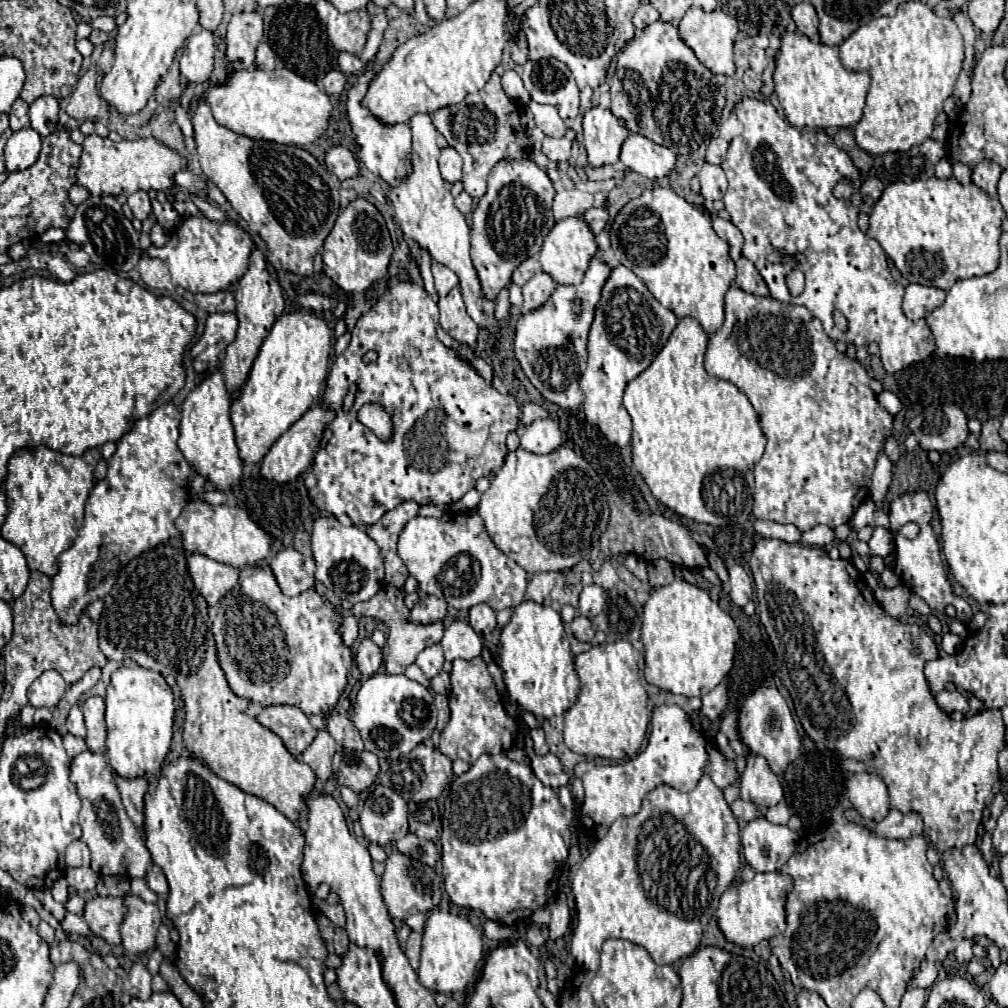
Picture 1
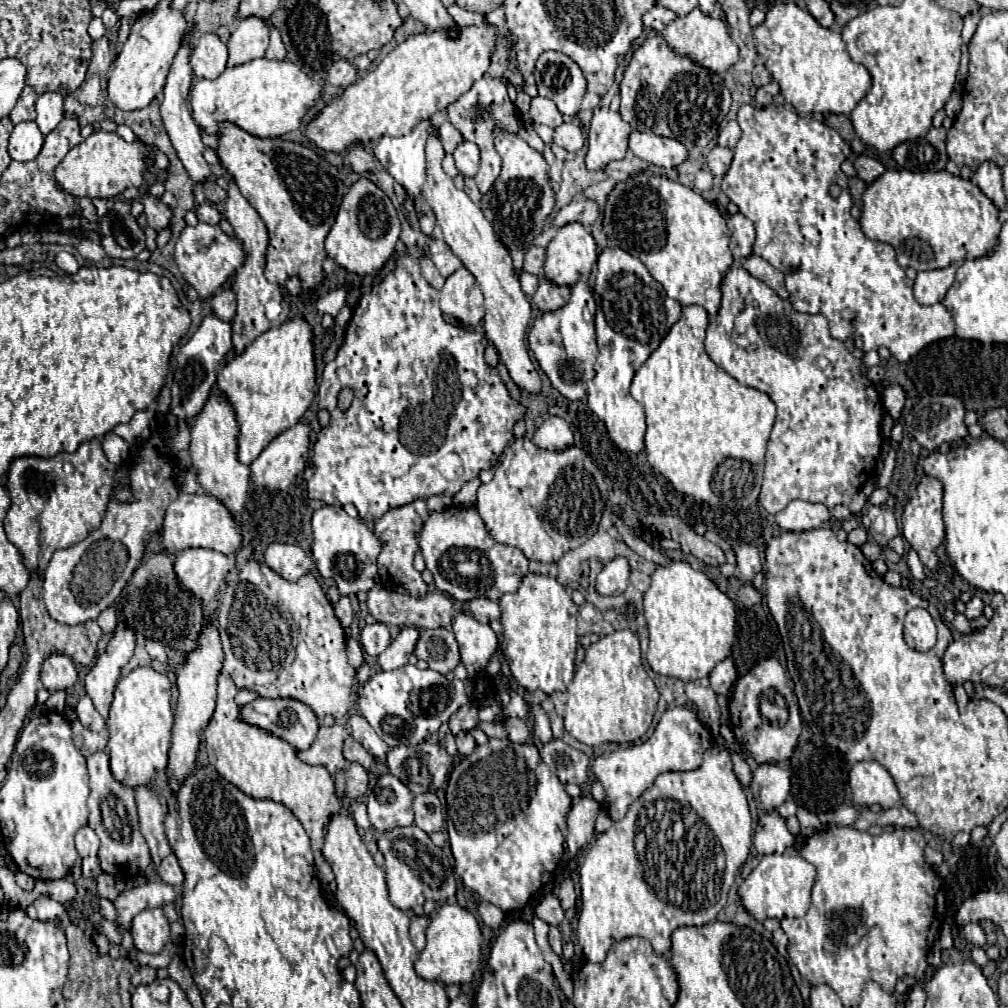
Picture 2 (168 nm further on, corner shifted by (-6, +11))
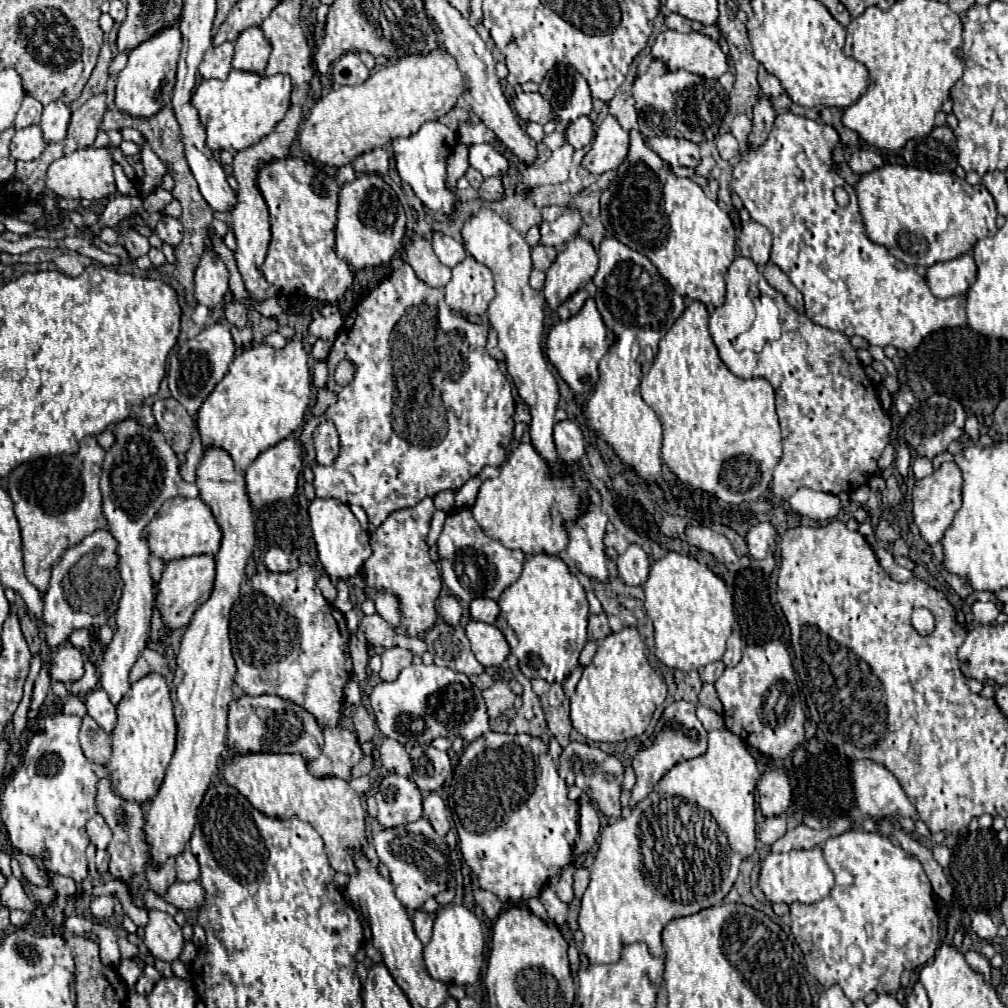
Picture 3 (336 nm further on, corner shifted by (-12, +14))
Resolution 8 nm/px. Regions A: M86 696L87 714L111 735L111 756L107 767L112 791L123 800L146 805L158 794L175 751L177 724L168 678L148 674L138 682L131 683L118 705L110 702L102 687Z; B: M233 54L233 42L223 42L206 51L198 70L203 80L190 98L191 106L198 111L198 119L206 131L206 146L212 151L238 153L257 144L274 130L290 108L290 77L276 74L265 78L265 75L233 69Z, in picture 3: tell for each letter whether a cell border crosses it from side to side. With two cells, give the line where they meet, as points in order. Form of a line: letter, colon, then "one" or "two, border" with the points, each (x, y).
A: two, border (117, 705), (116, 723), (111, 734)
B: two, border (232, 68), (224, 79), (203, 79)

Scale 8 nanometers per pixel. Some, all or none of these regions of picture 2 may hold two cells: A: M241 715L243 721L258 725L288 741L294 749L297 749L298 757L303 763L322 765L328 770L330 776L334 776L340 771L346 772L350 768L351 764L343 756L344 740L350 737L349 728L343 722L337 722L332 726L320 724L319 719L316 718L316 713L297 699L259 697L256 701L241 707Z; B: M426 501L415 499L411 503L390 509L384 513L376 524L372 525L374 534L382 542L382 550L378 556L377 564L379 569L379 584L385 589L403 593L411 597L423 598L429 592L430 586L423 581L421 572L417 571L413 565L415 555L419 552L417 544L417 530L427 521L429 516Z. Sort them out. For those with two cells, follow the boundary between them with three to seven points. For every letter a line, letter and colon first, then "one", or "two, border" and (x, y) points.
A: two, border (320, 724), (313, 741), (306, 748), (297, 751)
B: one

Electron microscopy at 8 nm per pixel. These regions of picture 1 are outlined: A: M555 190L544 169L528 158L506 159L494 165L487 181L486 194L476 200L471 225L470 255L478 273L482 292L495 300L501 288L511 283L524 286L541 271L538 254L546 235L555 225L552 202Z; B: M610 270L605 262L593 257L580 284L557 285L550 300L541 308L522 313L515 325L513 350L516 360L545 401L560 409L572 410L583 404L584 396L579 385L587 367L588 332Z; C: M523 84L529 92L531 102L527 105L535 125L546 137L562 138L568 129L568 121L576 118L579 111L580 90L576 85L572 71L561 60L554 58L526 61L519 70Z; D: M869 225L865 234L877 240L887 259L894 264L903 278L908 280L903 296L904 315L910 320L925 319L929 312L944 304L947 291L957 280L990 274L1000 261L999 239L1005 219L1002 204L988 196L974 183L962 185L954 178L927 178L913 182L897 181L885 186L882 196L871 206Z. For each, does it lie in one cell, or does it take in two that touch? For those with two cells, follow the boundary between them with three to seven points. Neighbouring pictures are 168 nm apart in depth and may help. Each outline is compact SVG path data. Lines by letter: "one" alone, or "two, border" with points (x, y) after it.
A: two, border (537, 256), (525, 259), (511, 273), (511, 282)
B: one
C: two, border (531, 101), (552, 105), (566, 122)
D: two, border (909, 283), (933, 285), (947, 290)

